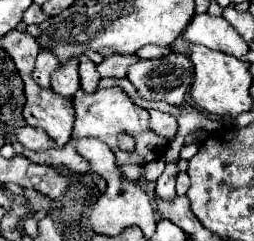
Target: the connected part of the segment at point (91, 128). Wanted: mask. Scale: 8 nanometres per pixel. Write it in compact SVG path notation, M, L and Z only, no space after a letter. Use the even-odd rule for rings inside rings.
M104 88L104 90L96 90L92 94L80 90L78 96L74 96L72 100L74 100L74 110L76 110L72 140L76 142L76 140L88 136L88 138L98 138L98 140L106 142L110 146L110 150L114 152L118 166L148 164L152 160L162 158L164 150L168 148L168 140L164 140L162 136L158 136L156 132L150 130L148 112L144 108L140 108L138 104L134 104L122 88ZM120 134L128 134L128 136L134 138L136 148L132 152L126 152L118 146L118 136Z

